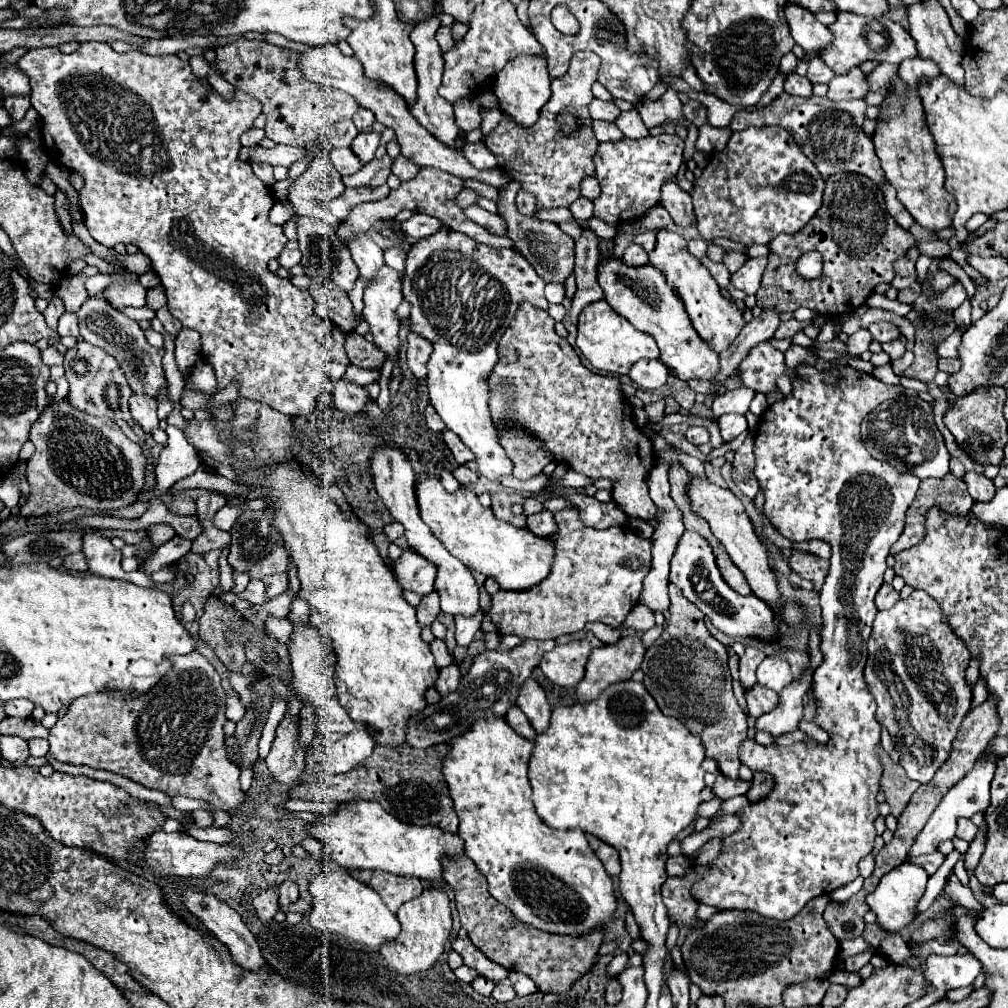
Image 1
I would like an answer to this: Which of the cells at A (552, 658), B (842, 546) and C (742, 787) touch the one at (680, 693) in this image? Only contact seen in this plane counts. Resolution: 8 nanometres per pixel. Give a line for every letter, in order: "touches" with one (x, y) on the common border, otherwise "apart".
A: apart
B: touches (739, 750)
C: touches (728, 777)

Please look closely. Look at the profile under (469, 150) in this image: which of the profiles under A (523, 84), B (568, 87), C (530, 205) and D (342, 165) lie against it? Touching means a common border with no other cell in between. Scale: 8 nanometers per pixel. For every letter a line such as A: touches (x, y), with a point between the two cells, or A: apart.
A: apart
B: touches (491, 151)
C: apart
D: apart

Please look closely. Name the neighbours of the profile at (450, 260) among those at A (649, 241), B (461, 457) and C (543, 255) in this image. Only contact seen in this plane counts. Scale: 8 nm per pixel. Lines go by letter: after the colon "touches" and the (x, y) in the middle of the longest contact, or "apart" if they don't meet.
A: apart
B: touches (462, 442)
C: touches (530, 264)

